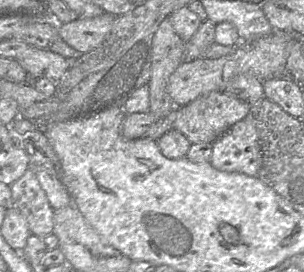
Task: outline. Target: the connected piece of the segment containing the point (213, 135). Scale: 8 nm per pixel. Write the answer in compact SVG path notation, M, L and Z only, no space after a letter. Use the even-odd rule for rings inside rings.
M212 91L184 106L175 108L173 129L181 132L191 144L213 143L228 128L243 120L250 107L244 101L224 91Z

